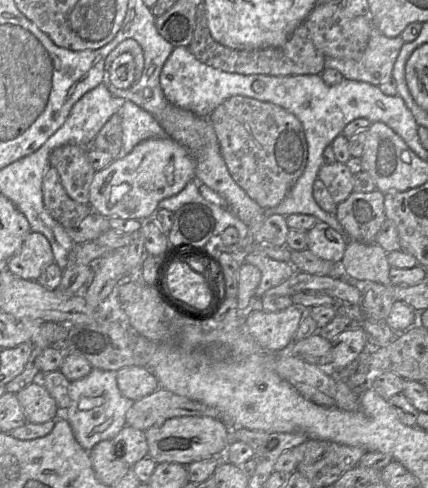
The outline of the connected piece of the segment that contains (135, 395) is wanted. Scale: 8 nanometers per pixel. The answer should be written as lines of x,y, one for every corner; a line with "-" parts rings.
126,366
116,371
117,385
123,396
136,402
159,389
160,385
148,367

